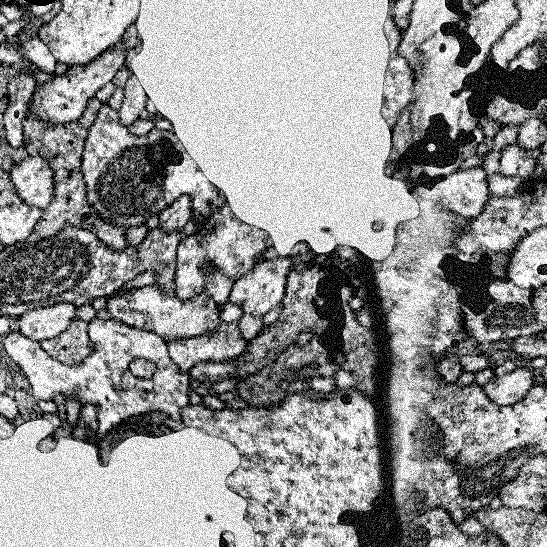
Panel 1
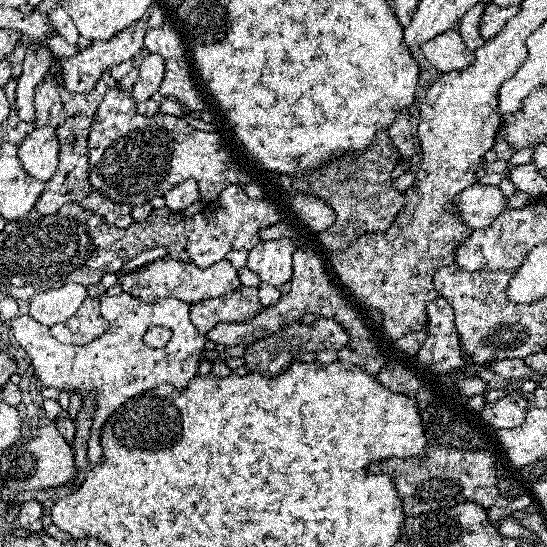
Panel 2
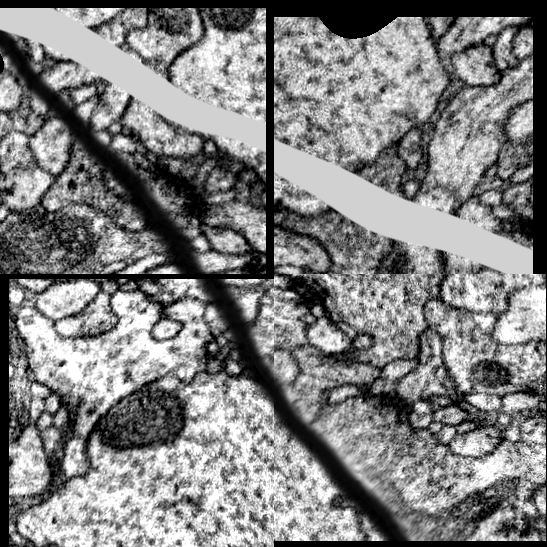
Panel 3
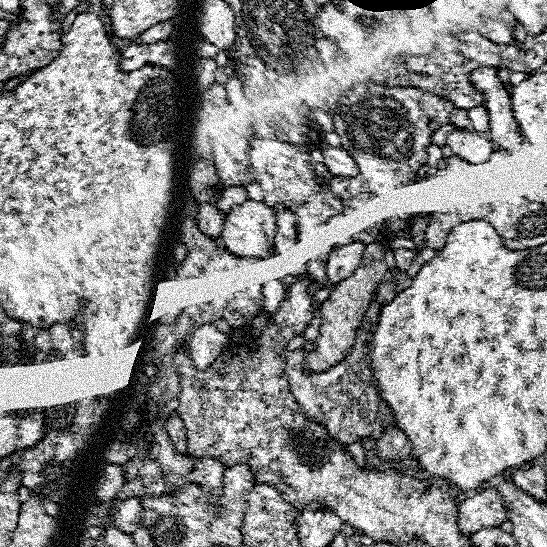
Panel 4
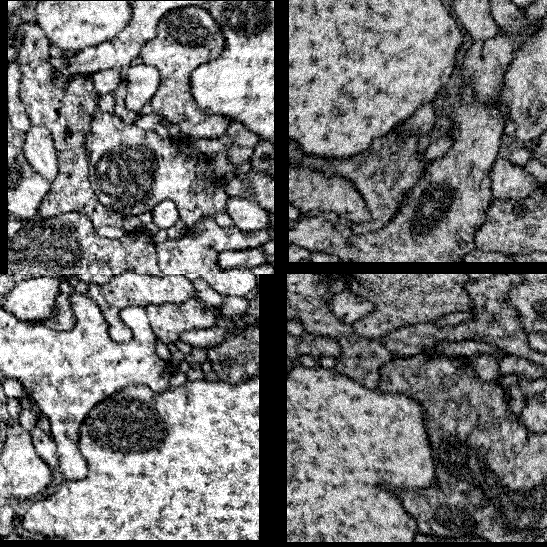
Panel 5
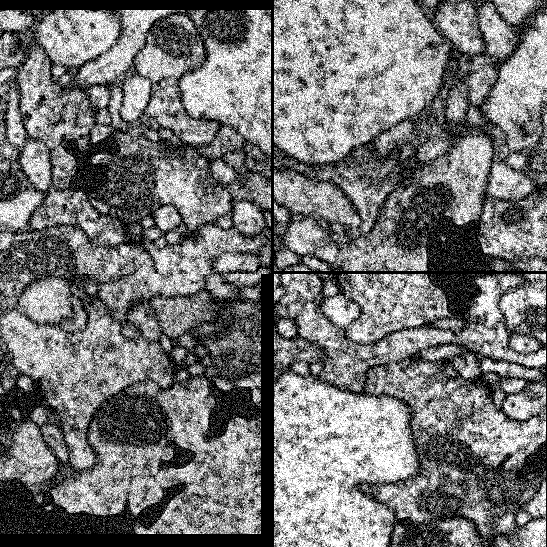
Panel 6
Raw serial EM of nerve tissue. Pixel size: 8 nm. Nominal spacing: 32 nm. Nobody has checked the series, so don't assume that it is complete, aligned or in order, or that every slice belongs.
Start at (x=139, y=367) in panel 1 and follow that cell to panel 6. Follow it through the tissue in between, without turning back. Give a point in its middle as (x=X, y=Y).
(x=146, y=282)

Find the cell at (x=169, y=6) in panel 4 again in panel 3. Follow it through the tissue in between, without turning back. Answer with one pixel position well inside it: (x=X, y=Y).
(x=19, y=470)

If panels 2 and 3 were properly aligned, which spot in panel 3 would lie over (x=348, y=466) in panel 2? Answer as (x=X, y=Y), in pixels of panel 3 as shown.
(x=315, y=492)

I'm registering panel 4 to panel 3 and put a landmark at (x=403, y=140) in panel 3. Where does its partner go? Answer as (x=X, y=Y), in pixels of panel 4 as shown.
(x=404, y=438)

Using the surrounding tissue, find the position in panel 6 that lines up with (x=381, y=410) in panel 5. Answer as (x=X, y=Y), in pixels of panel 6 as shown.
(x=363, y=414)

